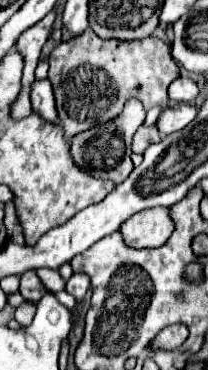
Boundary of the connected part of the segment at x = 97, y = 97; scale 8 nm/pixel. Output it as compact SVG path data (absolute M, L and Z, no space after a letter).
M90 27L68 41L60 41L50 53L48 79L54 87L58 119L70 139L92 125L104 125L120 115L128 99L138 99L144 109L168 107L168 85L180 77L180 67L170 55L170 45L158 37L136 41L100 39Z

